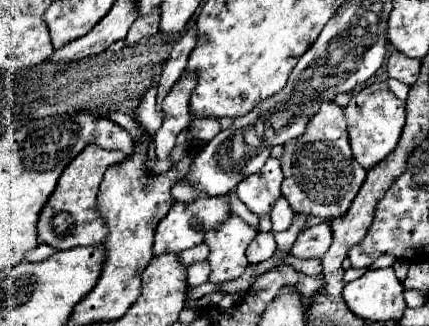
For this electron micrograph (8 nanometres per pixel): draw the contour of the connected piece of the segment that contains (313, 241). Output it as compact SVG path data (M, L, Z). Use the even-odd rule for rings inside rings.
M327 222L315 224L303 232L299 232L291 256L295 258L321 258L331 246L331 228Z

